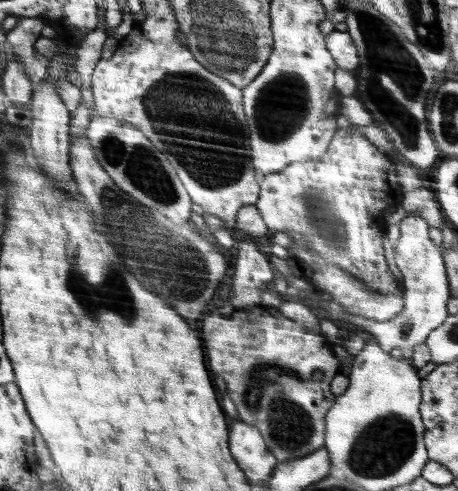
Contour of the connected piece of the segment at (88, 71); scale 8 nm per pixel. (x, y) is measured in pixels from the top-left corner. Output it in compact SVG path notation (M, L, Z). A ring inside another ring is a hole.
M103 20L103 28L96 28L95 33L89 33L85 39L76 45L75 71L79 73L82 82L80 89L82 100L86 102L86 106L91 111L95 105L95 98L91 89L92 75L95 66L101 59L103 45L107 37Z

